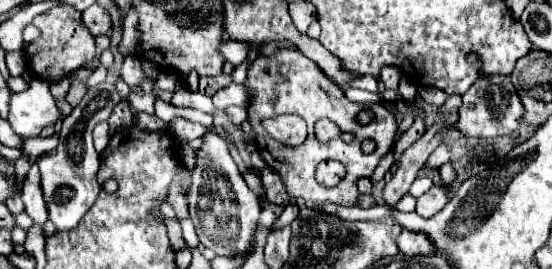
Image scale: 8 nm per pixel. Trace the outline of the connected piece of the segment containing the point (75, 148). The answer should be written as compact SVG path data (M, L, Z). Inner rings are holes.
M102 82L98 86L92 86L84 96L84 100L64 120L56 154L46 156L38 162L40 176L42 176L40 186L48 208L48 220L54 224L56 232L68 232L76 228L82 216L88 212L88 208L96 202L100 194L100 184L98 184L100 154L94 150L94 144L92 144L92 128L96 126L96 122L108 120L112 108L122 100L124 98L118 94L114 84Z

